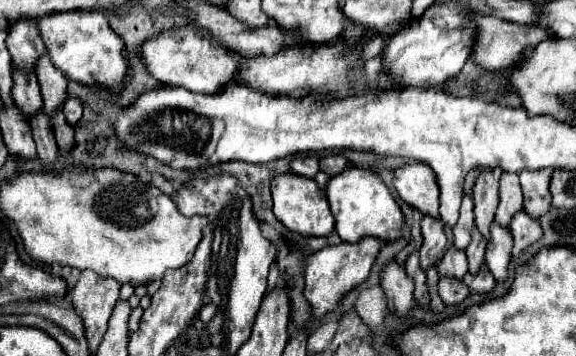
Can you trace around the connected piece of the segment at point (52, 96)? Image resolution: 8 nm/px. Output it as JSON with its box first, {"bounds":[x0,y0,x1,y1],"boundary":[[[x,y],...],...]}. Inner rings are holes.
{"bounds":[36,51,68,117],"boundary":[[[44,51],[44,55],[38,59],[36,75],[38,75],[38,81],[40,81],[46,115],[52,117],[54,111],[56,111],[56,109],[64,103],[64,99],[66,99],[68,79],[64,77],[64,73],[62,73],[60,69],[54,69],[48,51]]]}

